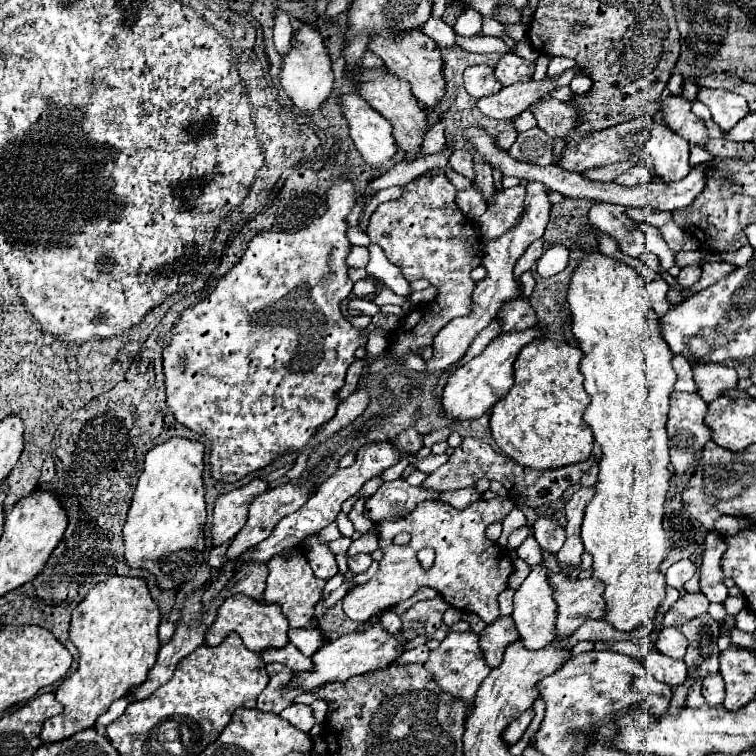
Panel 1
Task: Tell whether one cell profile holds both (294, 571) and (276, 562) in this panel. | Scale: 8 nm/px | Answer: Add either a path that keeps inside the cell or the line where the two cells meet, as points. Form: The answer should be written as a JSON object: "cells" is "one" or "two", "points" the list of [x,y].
{"cells":"one","points":[[284,575]]}

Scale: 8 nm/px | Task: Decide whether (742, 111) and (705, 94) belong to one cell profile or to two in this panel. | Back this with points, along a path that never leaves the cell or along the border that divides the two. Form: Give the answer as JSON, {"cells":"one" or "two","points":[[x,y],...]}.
{"cells":"one","points":[[737,111]]}

